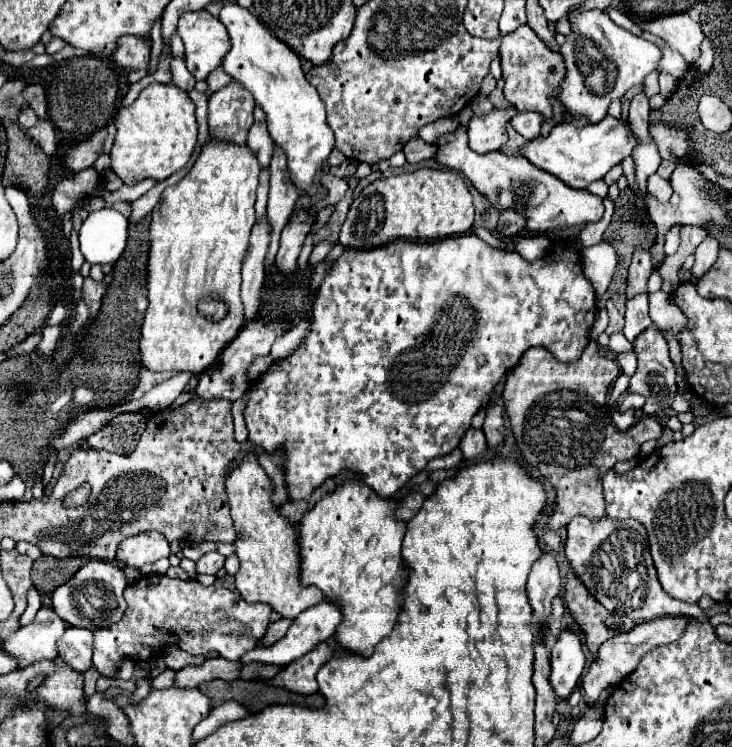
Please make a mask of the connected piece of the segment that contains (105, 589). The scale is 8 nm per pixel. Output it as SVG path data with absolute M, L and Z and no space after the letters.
M89 560L83 568L75 572L71 580L57 586L51 600L53 610L61 620L65 620L69 626L77 628L89 628L99 630L103 626L109 626L113 622L119 622L127 604L123 598L123 592L127 588L127 576L125 572L115 564L107 560Z

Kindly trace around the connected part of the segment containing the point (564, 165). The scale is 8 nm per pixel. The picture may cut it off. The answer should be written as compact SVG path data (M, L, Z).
M607 116L603 122L591 126L583 118L557 124L547 136L537 136L521 146L521 156L525 156L533 166L561 178L571 188L587 188L591 182L601 180L615 164L631 156L635 146L635 136L623 120Z

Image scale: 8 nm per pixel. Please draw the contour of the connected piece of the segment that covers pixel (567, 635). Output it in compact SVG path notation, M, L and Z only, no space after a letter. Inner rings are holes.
M563 628L557 636L557 642L551 648L551 676L557 696L569 698L573 688L579 684L579 678L585 668L585 652L581 638L571 630Z

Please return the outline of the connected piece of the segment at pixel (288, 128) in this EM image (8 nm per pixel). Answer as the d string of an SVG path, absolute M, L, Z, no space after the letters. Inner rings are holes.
M227 4L221 8L219 20L227 28L231 50L225 54L223 70L255 98L255 104L263 108L267 116L269 134L287 156L287 168L291 182L299 194L305 194L315 186L315 178L323 172L333 148L335 136L325 120L325 104L319 92L307 82L299 56L279 38L275 38L249 10Z

